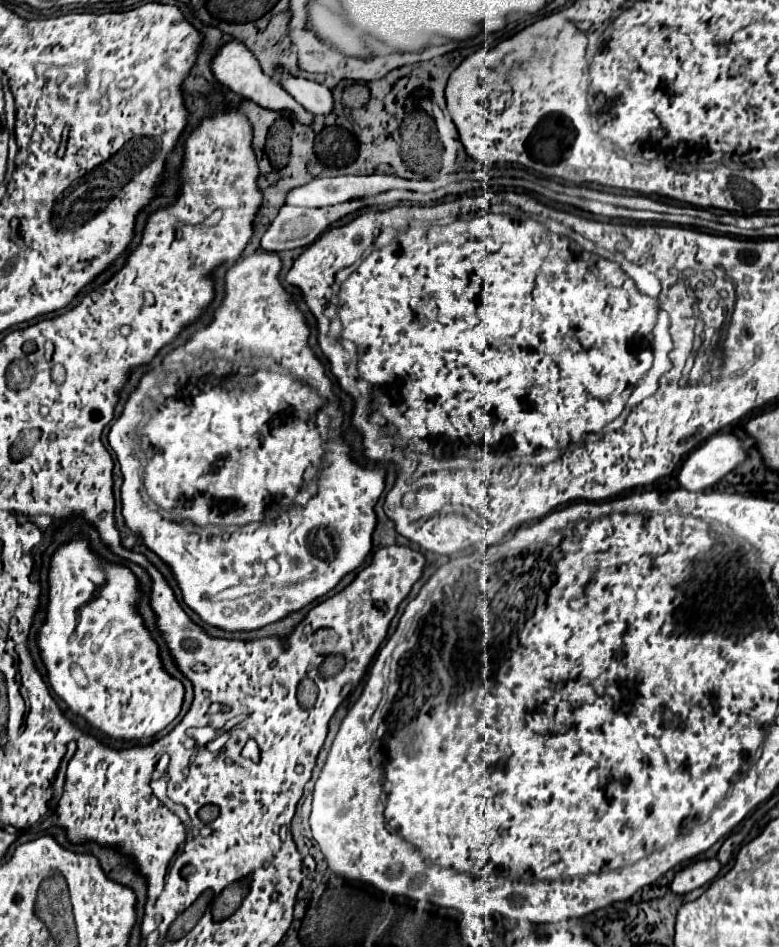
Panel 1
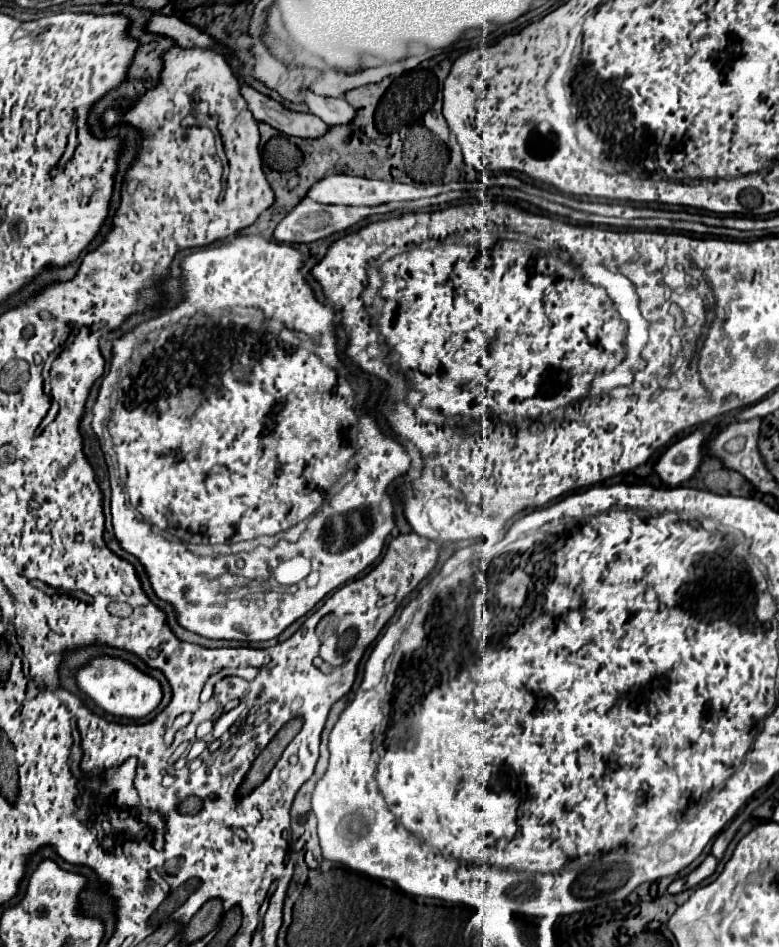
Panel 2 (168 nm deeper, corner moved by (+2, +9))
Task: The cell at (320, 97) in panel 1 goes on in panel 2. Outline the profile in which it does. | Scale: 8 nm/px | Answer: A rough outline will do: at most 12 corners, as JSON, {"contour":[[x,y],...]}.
{"contour":[[303,92],[309,112],[327,126],[351,124],[355,108],[345,98]]}

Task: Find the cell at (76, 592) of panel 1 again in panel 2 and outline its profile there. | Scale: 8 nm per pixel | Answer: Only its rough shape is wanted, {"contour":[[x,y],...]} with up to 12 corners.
{"contour":[[109,656],[79,668],[79,688],[113,716],[139,720],[161,686]]}

